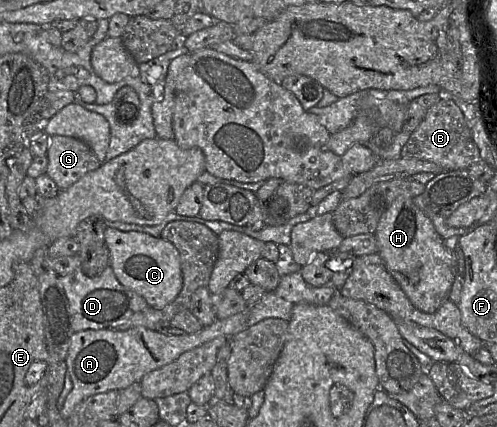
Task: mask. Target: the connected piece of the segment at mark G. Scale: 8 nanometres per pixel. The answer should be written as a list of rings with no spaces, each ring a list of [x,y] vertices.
[[[55,135],[50,137],[47,150],[47,174],[61,190],[65,190],[77,182],[86,173],[94,171],[101,166],[94,151],[82,140],[71,136]]]

